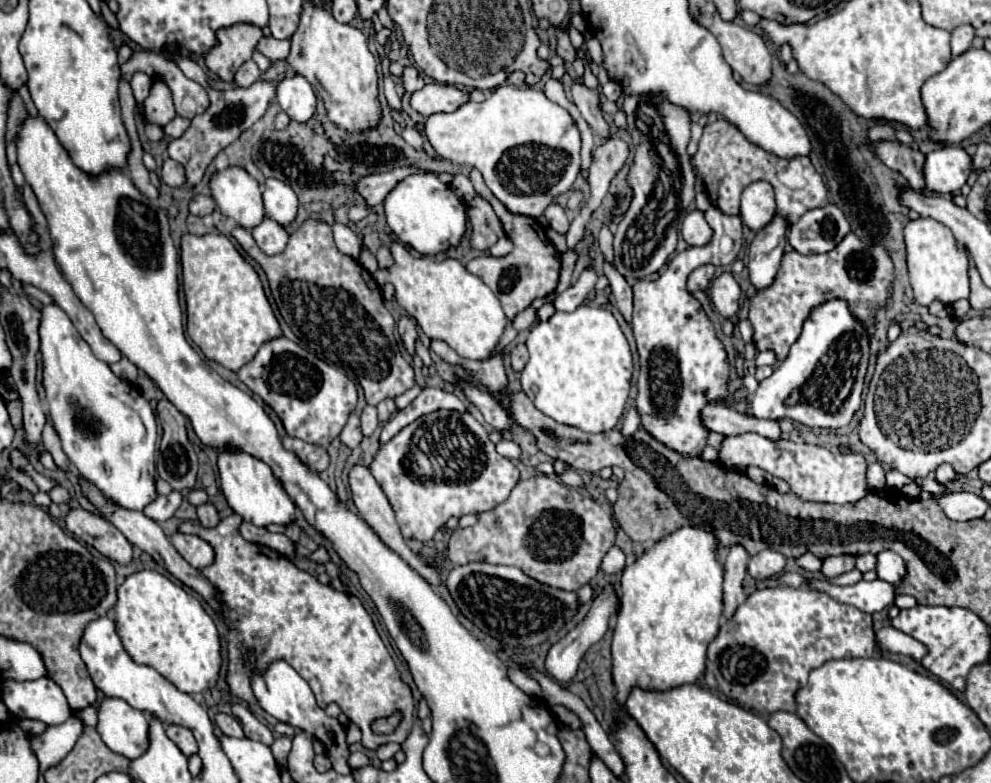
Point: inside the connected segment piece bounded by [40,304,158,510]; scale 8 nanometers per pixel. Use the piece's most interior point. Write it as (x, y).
(108, 430)

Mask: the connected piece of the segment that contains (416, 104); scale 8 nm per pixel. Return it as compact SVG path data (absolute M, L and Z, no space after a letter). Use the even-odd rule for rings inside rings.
M426 84L422 90L410 94L410 106L424 118L436 112L454 112L468 100L466 90L448 84Z

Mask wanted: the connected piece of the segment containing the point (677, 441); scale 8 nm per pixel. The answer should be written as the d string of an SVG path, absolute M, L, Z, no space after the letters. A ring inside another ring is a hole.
M716 206L706 210L706 222L712 226L712 242L704 248L686 248L678 252L658 280L638 280L634 288L632 330L640 354L638 398L636 410L640 414L640 428L666 448L700 458L710 430L702 424L702 410L706 404L722 402L728 394L730 362L722 340L702 310L702 304L686 293L688 274L702 264L732 264L742 248L742 220L740 216L722 214ZM724 238L732 240L732 248L720 248Z

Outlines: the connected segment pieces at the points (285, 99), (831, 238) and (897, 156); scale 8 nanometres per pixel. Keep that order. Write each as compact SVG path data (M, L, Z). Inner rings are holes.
M300 74L286 76L276 84L276 98L280 108L296 122L306 122L316 112L316 94Z
M828 204L824 208L808 210L794 226L790 226L788 242L800 254L824 254L830 252L848 232L850 224L842 210Z
M876 142L876 154L882 158L882 162L886 162L888 168L904 174L904 178L916 192L932 194L930 190L926 190L926 184L922 178L922 166L924 166L922 152L906 148L900 142Z

